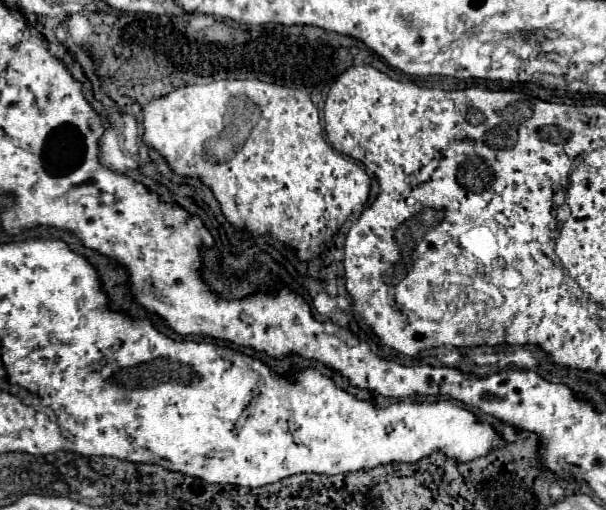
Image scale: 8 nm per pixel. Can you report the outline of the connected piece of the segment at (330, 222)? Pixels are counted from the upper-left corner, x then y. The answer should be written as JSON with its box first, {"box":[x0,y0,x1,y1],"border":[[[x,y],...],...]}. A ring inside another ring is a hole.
{"box":[142,79,368,261],"border":[[[226,79],[208,85],[174,89],[164,97],[152,99],[142,113],[144,145],[156,149],[176,175],[200,179],[220,203],[226,221],[234,229],[240,229],[244,239],[268,233],[294,249],[294,255],[300,261],[310,261],[322,253],[324,243],[336,235],[350,215],[362,211],[368,201],[368,173],[356,161],[334,151],[326,143],[318,109],[312,105],[310,95],[300,89],[264,83],[258,79]]]}

